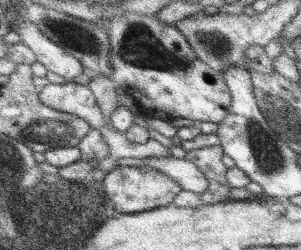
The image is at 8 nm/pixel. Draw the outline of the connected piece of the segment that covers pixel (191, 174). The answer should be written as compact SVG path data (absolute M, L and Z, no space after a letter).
M176 157L144 158L144 167L162 171L168 178L174 179L183 191L196 193L198 196L208 190L208 179L198 167L186 159L176 159Z

